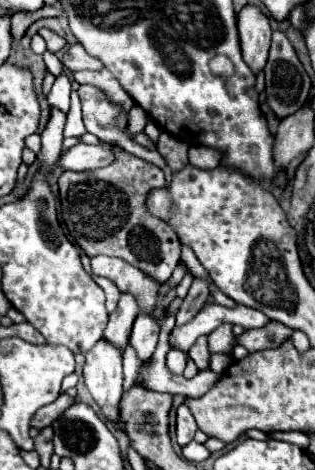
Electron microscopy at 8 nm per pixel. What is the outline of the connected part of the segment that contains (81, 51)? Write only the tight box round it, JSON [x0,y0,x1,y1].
[61,44,103,72]

